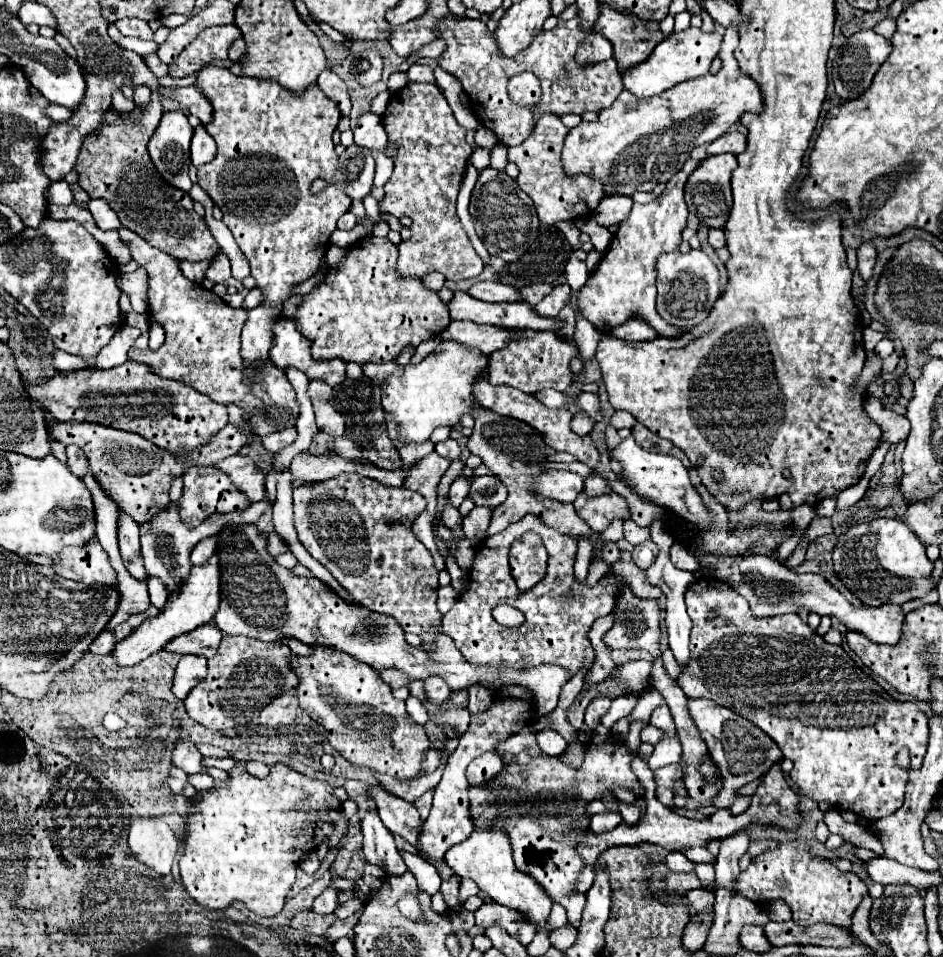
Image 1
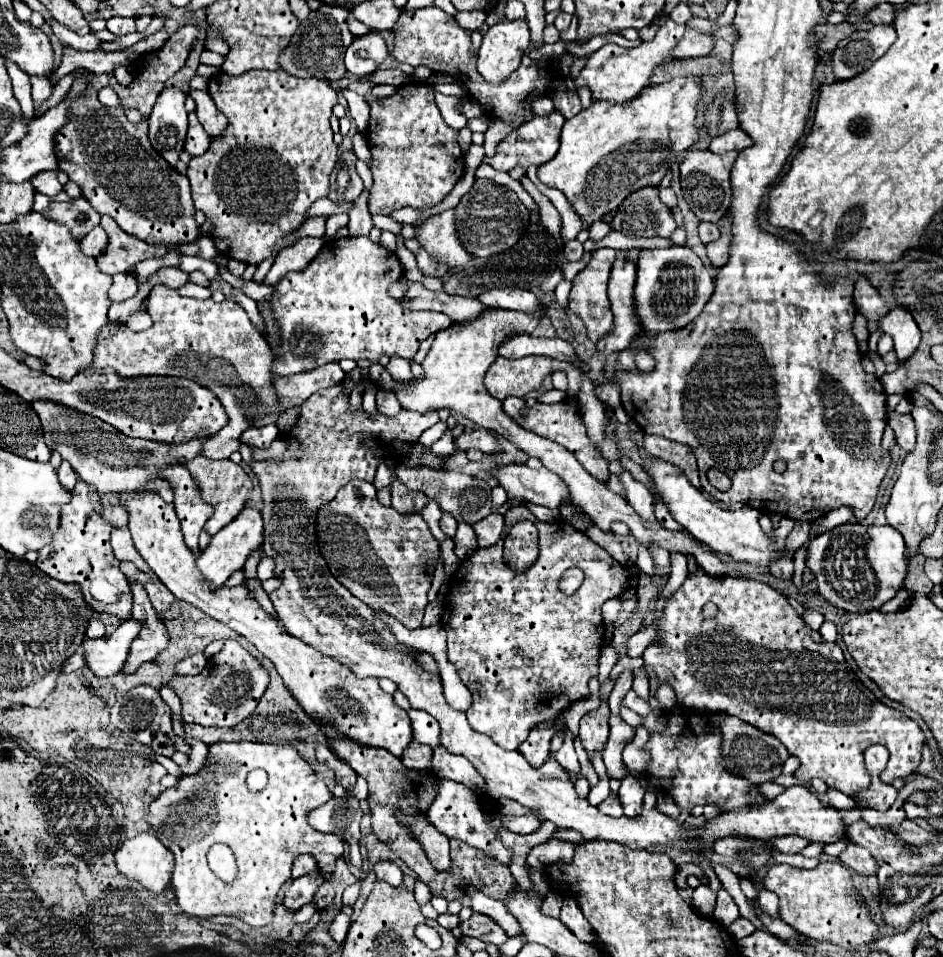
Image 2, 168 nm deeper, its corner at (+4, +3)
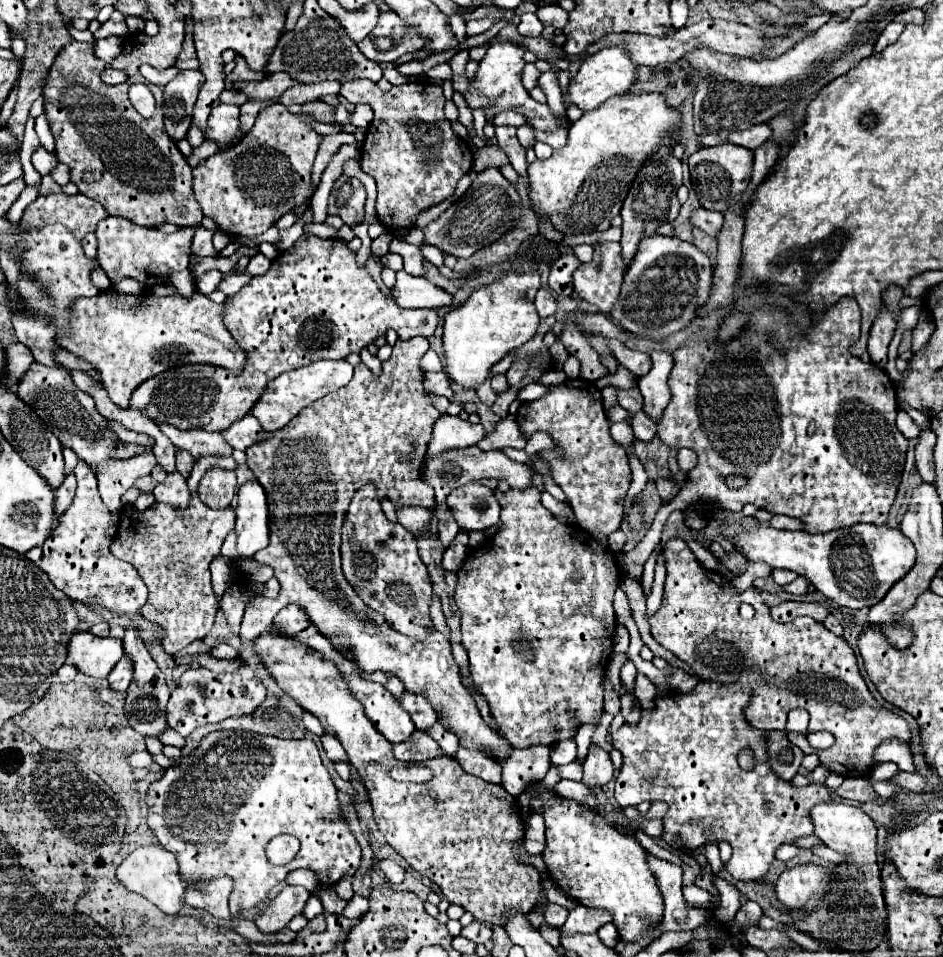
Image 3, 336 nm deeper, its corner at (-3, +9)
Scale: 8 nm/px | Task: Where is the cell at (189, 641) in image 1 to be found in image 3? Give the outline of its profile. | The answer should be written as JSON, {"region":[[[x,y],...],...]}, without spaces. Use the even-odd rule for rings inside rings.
{"region":[[[124,654],[108,676],[112,688],[114,690],[128,690],[128,686],[132,682],[132,672],[134,672],[134,662],[132,662],[130,654]]]}

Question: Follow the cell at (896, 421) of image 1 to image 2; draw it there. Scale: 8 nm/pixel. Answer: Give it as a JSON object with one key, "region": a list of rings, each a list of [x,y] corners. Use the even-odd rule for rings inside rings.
{"region":[[[895,412],[893,418],[895,420],[889,418],[889,424],[895,430],[895,440],[897,440],[897,444],[905,452],[909,452],[911,448],[915,448],[915,426],[913,426],[913,418],[909,414],[899,414],[899,412]]]}

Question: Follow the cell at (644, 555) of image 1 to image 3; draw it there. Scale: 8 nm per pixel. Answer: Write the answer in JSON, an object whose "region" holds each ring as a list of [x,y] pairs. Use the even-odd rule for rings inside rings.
{"region":[[[616,530],[616,532],[612,532],[612,534],[608,536],[608,546],[610,546],[610,550],[612,550],[612,552],[620,552],[620,550],[622,550],[622,546],[626,544],[626,540],[628,540],[626,532]]]}

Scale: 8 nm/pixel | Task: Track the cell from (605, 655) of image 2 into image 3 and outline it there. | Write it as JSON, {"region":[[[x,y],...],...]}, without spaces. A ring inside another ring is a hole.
{"region":[[[590,744],[588,756],[582,768],[584,768],[584,784],[604,786],[614,776],[614,766],[612,766],[608,752],[596,744]]]}

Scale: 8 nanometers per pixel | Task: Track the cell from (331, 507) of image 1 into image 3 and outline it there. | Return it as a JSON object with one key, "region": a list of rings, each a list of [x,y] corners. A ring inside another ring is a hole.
{"region":[[[362,484],[356,490],[344,516],[340,552],[342,572],[350,586],[360,592],[362,600],[382,612],[394,630],[414,640],[426,640],[428,626],[432,624],[428,616],[432,582],[426,564],[418,556],[414,536],[410,536],[400,522],[390,522],[386,518],[374,484]]]}

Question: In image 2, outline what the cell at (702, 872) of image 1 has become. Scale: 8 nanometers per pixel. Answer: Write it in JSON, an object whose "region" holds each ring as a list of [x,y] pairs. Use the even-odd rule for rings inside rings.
{"region":[[[699,884],[695,890],[693,890],[693,896],[691,896],[691,906],[697,914],[701,916],[707,916],[711,918],[713,916],[713,910],[715,910],[715,892],[707,886],[707,884]]]}

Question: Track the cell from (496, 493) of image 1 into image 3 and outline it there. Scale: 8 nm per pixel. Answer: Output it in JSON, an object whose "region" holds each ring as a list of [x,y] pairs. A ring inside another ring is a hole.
{"region":[[[474,480],[454,488],[446,504],[462,530],[482,530],[500,520],[500,504],[492,488]]]}

